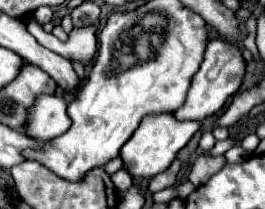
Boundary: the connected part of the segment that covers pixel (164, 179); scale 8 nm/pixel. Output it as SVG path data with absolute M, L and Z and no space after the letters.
M175 160L165 172L161 172L161 174L157 174L157 176L153 176L149 180L149 190L151 192L159 192L159 190L163 190L167 186L173 186L179 170L181 170L181 160Z

